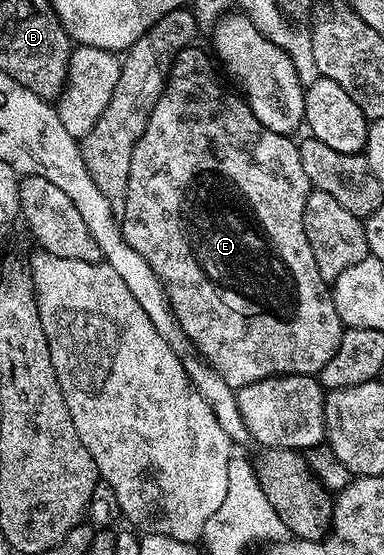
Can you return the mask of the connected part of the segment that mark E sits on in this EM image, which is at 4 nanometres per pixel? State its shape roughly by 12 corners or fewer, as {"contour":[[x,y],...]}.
{"contour":[[174,57],[126,245],[237,390],[344,325],[298,144]]}

